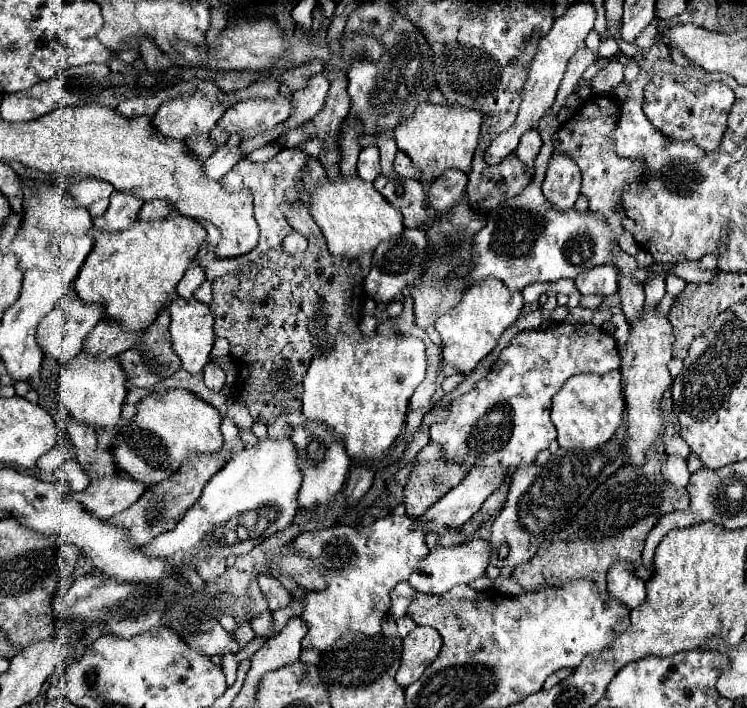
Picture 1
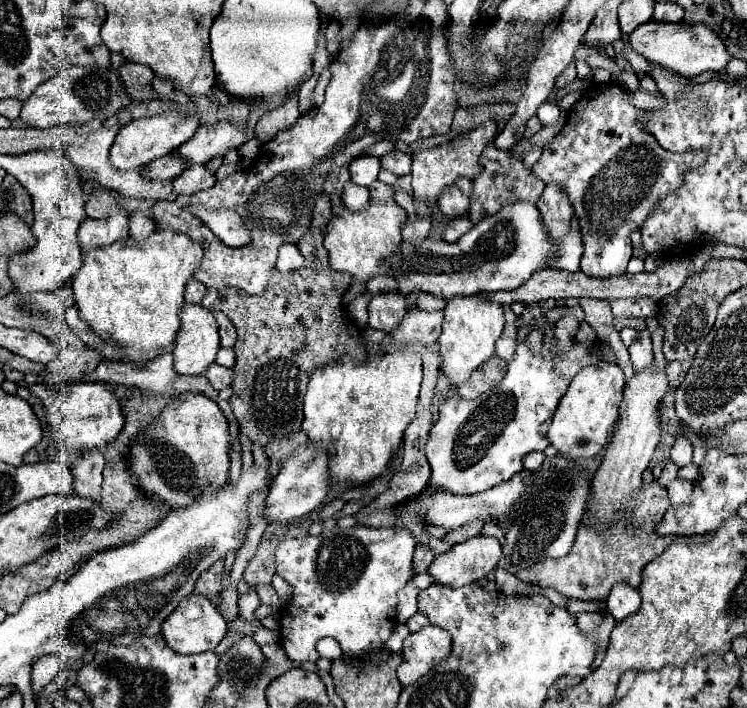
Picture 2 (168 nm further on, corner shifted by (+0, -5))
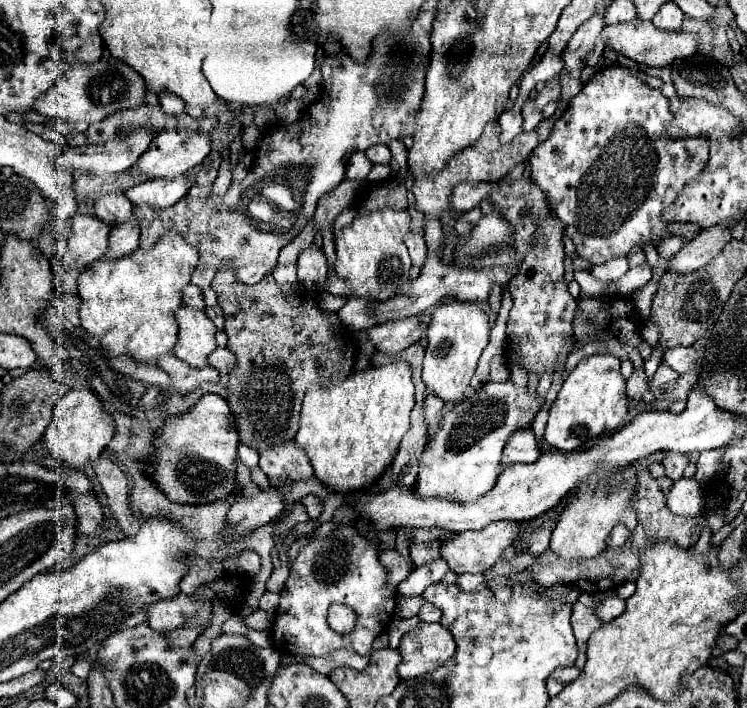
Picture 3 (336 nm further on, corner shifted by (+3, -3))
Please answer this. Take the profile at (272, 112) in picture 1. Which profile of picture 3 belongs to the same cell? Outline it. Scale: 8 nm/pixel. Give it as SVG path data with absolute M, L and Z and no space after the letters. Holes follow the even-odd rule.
M160 130L154 140L150 142L148 150L138 158L138 162L132 166L142 180L150 178L174 178L180 174L186 174L190 168L200 164L210 152L210 138L200 132L190 130Z

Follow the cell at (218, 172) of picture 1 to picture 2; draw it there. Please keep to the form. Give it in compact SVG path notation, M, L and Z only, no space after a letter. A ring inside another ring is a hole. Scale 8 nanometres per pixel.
M191 166L173 180L173 190L181 196L191 196L211 186L215 186L215 172L207 170L205 166Z

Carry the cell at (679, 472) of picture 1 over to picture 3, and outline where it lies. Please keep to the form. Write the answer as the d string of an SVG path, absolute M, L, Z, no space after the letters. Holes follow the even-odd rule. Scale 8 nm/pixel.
M676 480L668 494L668 506L680 516L700 516L704 512L704 490L698 480Z

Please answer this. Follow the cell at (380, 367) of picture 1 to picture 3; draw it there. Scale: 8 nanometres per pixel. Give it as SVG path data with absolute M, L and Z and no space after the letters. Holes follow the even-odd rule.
M390 362L386 366L368 368L362 372L354 372L344 380L330 384L312 384L306 390L300 428L296 432L296 444L306 450L310 464L314 468L314 476L326 484L330 490L340 494L352 494L374 484L384 470L392 464L402 436L410 428L410 412L414 408L414 384L410 366L400 362Z

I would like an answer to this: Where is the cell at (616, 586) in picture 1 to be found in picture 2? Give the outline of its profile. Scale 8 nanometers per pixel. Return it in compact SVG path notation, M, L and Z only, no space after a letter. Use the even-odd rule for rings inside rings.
M621 582L621 584L615 584L609 598L607 598L607 610L613 614L613 618L617 622L621 622L623 618L635 614L641 606L641 596L639 596L639 590Z

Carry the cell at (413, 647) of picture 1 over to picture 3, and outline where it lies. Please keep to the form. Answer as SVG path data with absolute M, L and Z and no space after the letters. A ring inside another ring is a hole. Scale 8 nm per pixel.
M422 624L400 642L402 664L398 666L400 678L416 678L436 670L456 654L454 636L442 624Z

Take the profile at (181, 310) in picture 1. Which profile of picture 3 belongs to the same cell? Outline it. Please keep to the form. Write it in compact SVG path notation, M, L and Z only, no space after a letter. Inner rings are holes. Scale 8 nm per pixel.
M182 306L174 316L178 322L178 342L172 352L192 368L208 366L208 354L216 348L214 322L204 314L204 310L186 306Z

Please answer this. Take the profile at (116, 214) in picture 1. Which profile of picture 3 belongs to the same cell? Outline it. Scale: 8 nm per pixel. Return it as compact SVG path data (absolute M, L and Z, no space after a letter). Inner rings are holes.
M76 214L72 216L70 224L70 238L66 240L66 252L60 258L64 268L84 268L90 262L104 256L108 246L110 226L102 224L96 216Z

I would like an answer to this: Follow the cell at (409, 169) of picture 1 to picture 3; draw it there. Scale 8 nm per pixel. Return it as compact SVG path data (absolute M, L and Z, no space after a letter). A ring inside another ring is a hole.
M384 144L370 146L364 154L368 156L368 160L370 160L372 164L390 164L390 158L392 158L392 154L390 154L388 146L384 146Z

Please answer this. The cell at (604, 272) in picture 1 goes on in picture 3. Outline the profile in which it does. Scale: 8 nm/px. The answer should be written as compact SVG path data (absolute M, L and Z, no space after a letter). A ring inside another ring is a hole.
M608 66L582 86L556 120L550 136L532 150L530 178L544 192L582 258L592 264L604 264L606 260L628 256L632 248L656 248L660 240L670 236L670 224L662 218L664 210L674 204L688 182L702 174L708 162L706 138L670 140L666 136L672 120L674 114L668 110L668 98L658 88L640 82L628 68Z

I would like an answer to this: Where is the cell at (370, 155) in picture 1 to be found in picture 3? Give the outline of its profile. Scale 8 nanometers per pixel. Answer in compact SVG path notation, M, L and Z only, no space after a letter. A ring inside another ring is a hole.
M354 152L354 156L350 156L348 166L346 166L346 180L362 182L368 176L370 168L372 168L372 164L366 158L366 154L364 152Z

